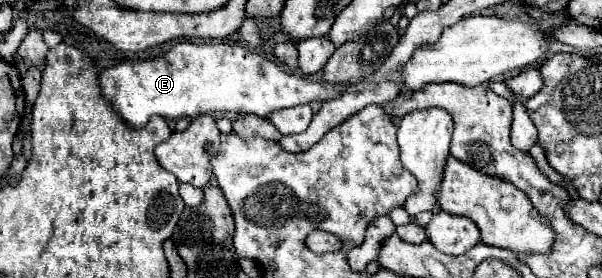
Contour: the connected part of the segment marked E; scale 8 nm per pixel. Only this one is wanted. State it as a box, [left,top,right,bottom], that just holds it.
[100,42,354,128]

